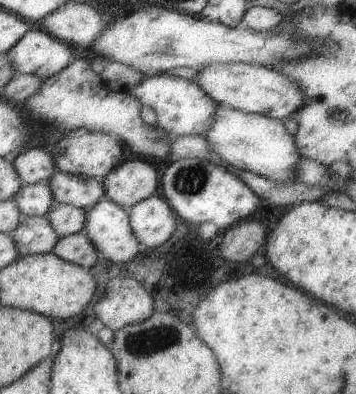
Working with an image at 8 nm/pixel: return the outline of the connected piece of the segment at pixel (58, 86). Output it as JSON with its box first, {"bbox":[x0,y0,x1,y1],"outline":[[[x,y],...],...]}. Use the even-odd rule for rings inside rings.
{"bbox":[21,59,169,159],"outline":[[[75,59],[57,75],[43,79],[43,87],[31,95],[21,107],[25,107],[27,115],[39,119],[43,123],[51,123],[57,131],[63,133],[107,133],[115,135],[123,147],[129,147],[137,155],[147,155],[153,159],[163,159],[169,151],[165,139],[159,133],[141,121],[139,111],[141,105],[127,91],[111,91],[101,81],[101,75],[95,75],[89,67],[87,59]]]}

